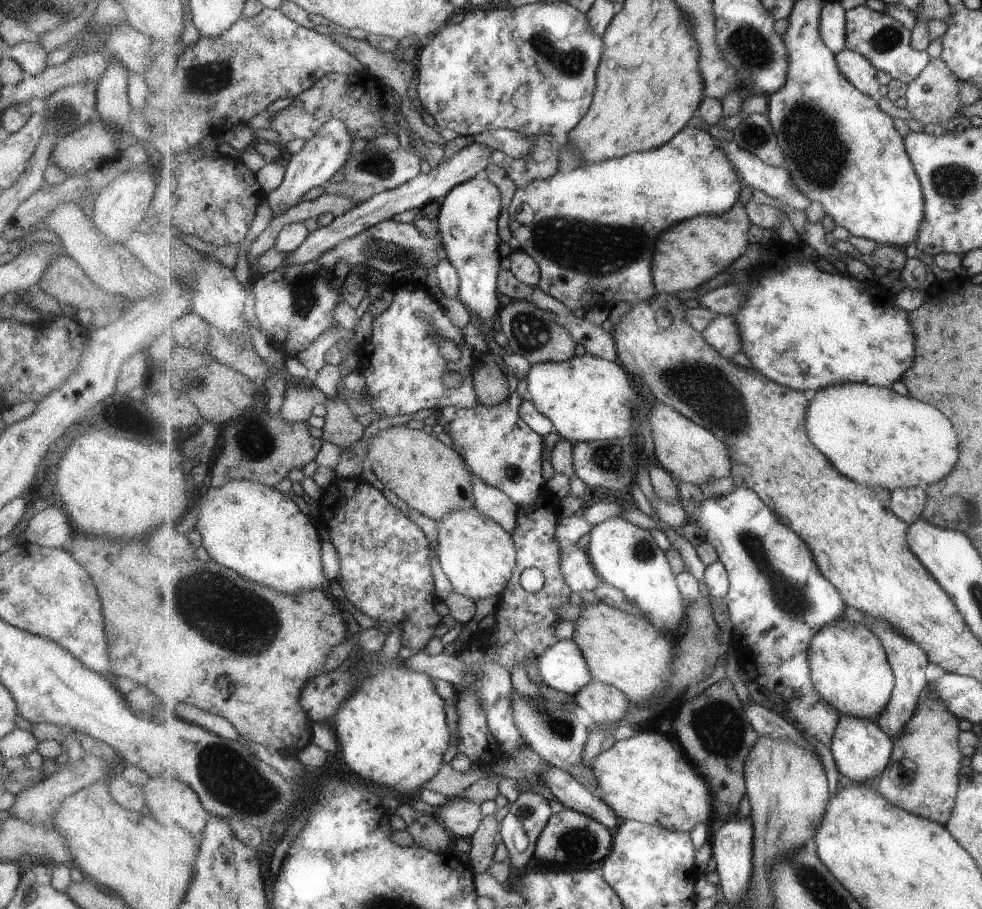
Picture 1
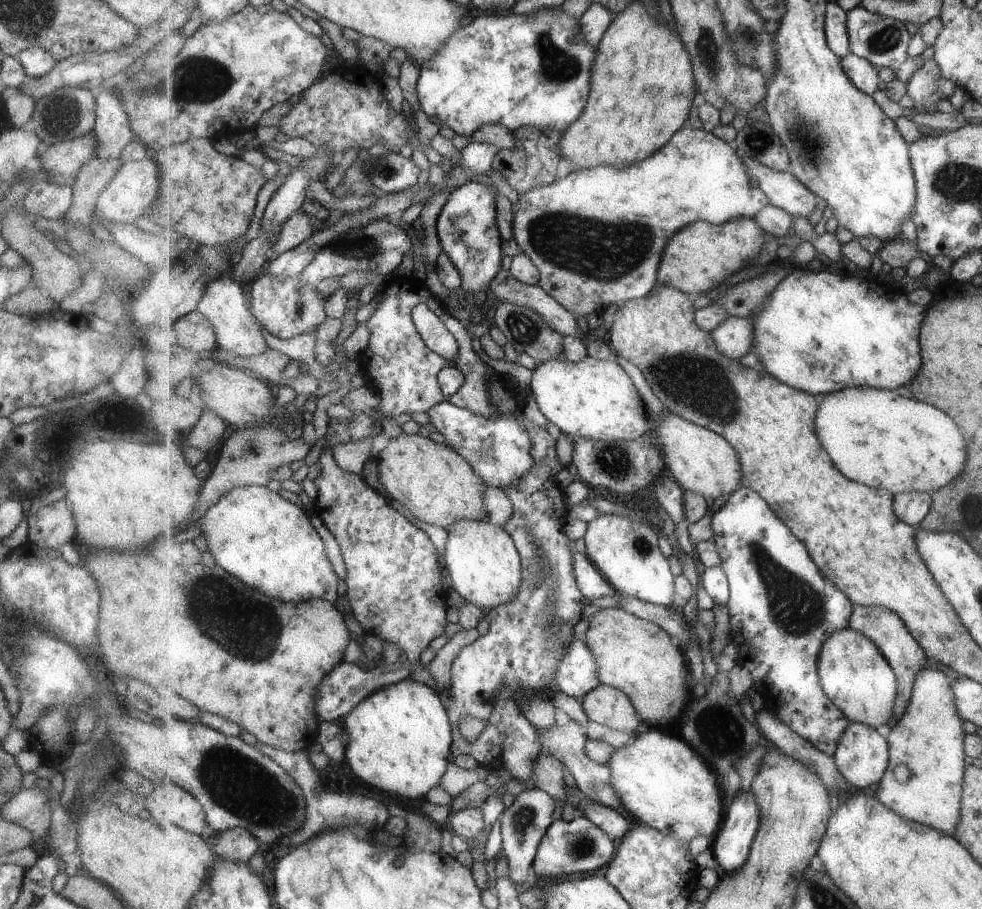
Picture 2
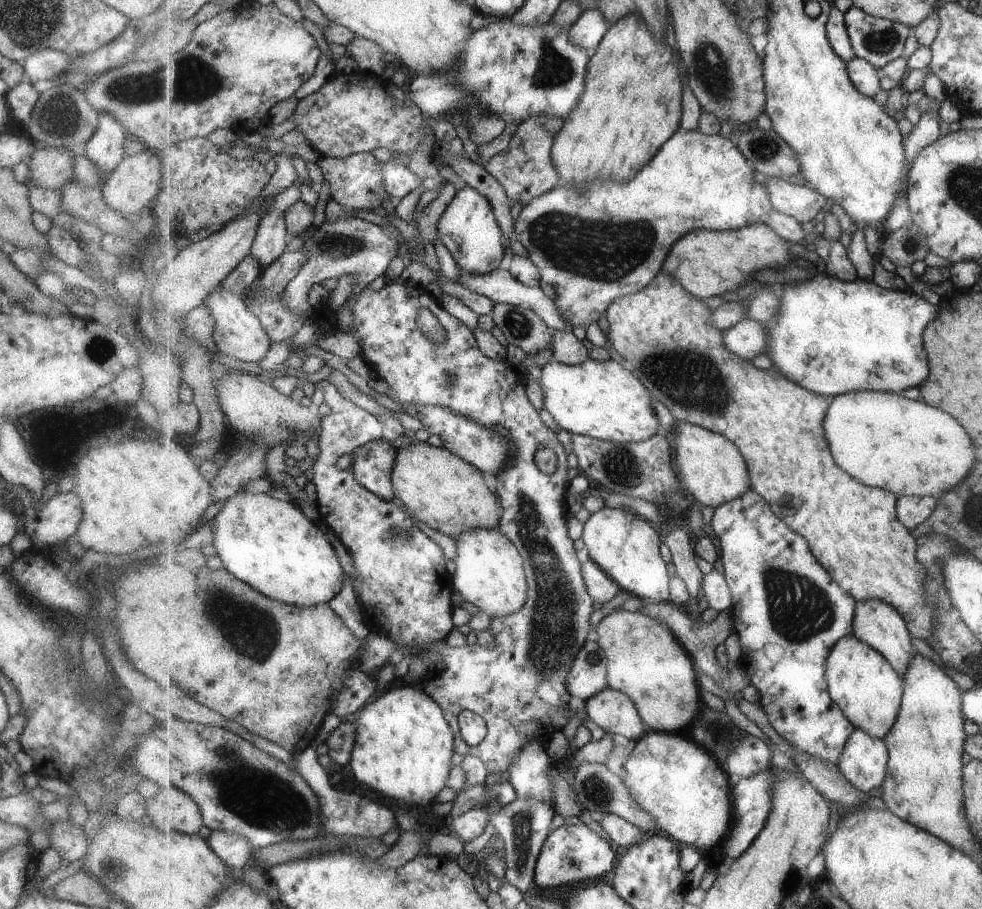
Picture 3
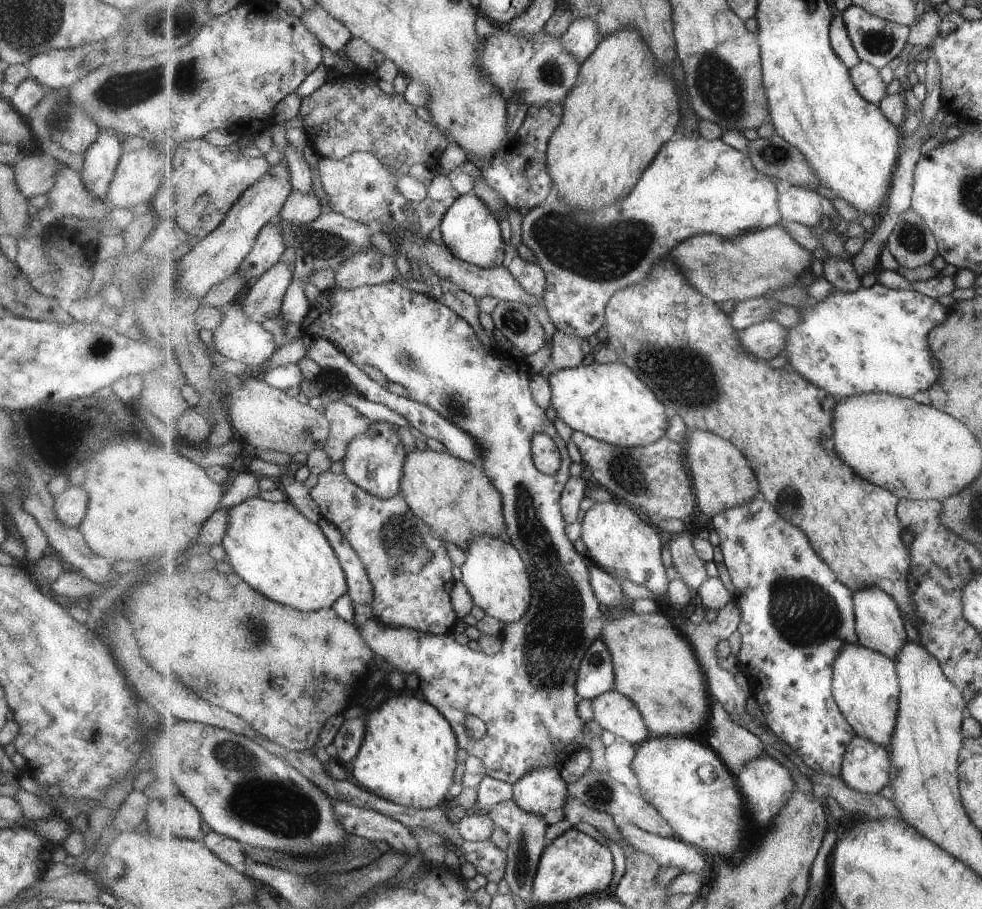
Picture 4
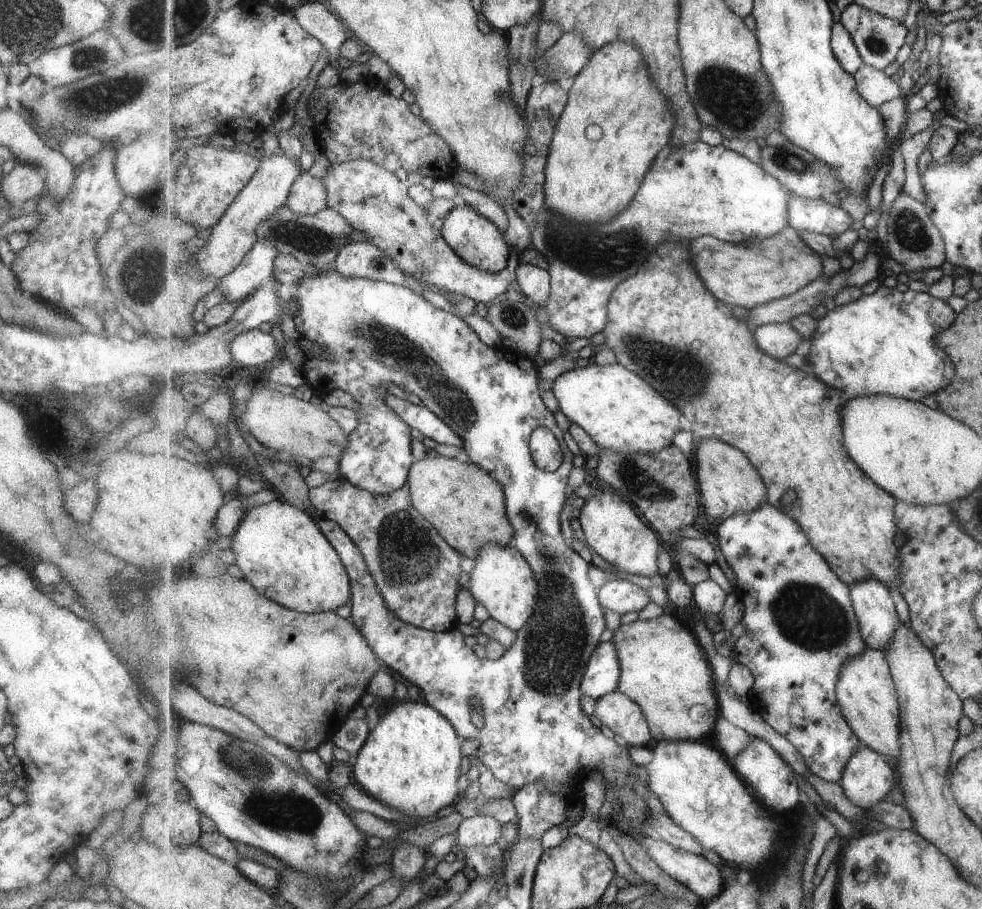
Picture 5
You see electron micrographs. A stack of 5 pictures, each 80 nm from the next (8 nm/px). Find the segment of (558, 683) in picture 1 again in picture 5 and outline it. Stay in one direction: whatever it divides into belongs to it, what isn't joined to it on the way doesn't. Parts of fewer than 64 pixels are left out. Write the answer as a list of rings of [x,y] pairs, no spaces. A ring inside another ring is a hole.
[[[612,640],[602,642],[589,659],[582,680],[582,693],[597,700],[603,698],[618,690],[621,675],[620,656],[616,644]]]

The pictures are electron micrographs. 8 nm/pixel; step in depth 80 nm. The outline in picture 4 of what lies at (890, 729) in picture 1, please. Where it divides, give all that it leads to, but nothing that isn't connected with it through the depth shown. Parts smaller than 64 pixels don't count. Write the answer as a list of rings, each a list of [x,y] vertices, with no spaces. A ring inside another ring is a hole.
[[[877,587],[857,591],[854,596],[856,631],[860,638],[860,644],[877,652],[885,653],[895,661],[900,652],[904,650],[905,643],[909,642],[909,636],[905,632],[905,622],[903,622],[904,614],[900,610],[900,605],[889,593]]]

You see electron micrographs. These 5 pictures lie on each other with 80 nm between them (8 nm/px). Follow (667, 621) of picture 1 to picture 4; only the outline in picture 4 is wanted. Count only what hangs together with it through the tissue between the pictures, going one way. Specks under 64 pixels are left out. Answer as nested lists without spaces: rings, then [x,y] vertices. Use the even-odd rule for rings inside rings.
[[[612,498],[607,502],[596,502],[589,510],[586,511],[582,518],[582,540],[590,554],[590,561],[606,567],[606,570],[617,573],[619,579],[629,579],[633,583],[640,584],[650,588],[657,596],[667,594],[670,585],[669,578],[665,574],[665,566],[661,560],[663,554],[663,542],[659,538],[659,530],[641,515],[625,500]]]

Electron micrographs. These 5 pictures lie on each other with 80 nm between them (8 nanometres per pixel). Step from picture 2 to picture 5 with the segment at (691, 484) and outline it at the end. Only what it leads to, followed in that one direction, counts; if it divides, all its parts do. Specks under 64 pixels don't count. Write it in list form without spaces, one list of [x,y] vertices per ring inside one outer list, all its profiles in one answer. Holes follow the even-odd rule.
[[[699,439],[696,448],[695,475],[706,514],[724,521],[741,513],[758,511],[767,500],[767,486],[753,462],[733,445],[717,439]]]

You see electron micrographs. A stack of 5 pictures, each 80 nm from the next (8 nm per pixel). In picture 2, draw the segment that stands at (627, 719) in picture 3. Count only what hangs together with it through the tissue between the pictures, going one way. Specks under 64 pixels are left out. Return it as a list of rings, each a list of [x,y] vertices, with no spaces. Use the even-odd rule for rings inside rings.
[[[599,685],[580,702],[590,721],[633,734],[646,728],[636,705],[621,689]]]

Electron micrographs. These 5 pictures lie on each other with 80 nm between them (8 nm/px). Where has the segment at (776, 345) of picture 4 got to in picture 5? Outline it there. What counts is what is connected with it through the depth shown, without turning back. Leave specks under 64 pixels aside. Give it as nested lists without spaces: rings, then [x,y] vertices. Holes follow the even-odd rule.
[[[769,323],[754,327],[753,332],[760,347],[782,361],[803,348],[804,338],[791,323]]]

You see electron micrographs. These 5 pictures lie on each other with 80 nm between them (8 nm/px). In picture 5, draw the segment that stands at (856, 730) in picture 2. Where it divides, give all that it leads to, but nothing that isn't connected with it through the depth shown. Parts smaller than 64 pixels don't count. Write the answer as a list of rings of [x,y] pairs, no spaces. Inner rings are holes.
[[[862,744],[845,767],[839,785],[851,803],[869,812],[876,804],[889,800],[897,779],[891,760]]]

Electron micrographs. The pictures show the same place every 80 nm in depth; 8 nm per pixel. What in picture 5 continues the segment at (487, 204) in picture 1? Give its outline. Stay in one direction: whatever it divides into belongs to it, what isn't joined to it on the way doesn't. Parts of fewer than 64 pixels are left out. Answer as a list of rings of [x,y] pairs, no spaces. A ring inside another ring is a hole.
[[[469,205],[455,207],[444,220],[441,232],[443,232],[443,236],[449,246],[455,249],[464,261],[468,261],[475,268],[492,273],[506,272],[505,268],[509,264],[511,248],[509,248],[509,244],[503,238],[503,231]]]

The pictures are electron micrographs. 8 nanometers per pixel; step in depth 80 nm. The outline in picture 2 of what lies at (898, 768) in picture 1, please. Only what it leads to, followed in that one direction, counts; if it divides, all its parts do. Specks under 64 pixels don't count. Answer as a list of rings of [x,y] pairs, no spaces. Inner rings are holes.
[[[924,670],[916,678],[908,710],[887,734],[890,761],[876,796],[907,820],[955,837],[962,817],[964,795],[965,724],[958,711],[952,680],[941,670]]]

